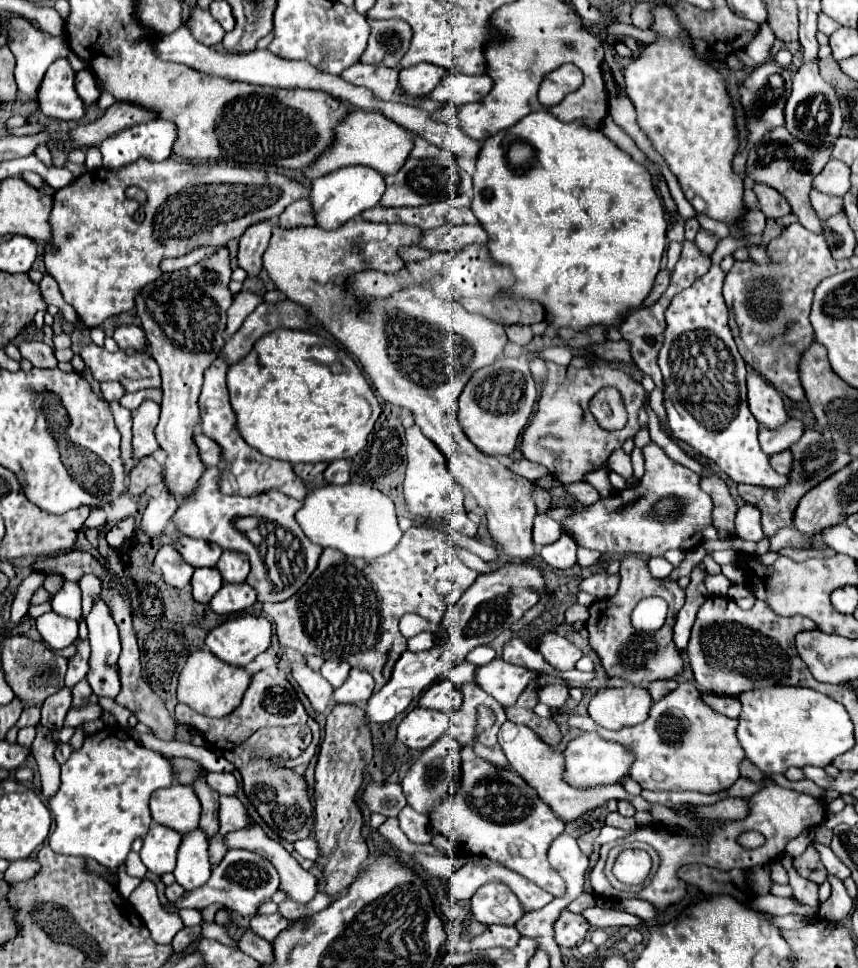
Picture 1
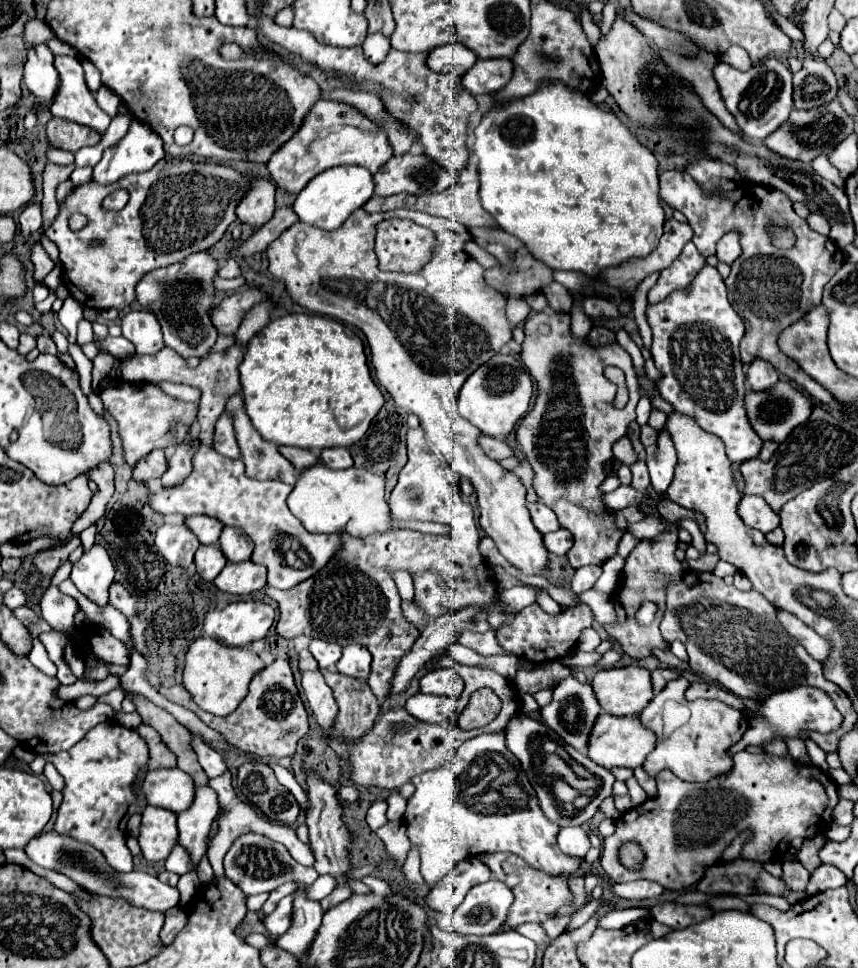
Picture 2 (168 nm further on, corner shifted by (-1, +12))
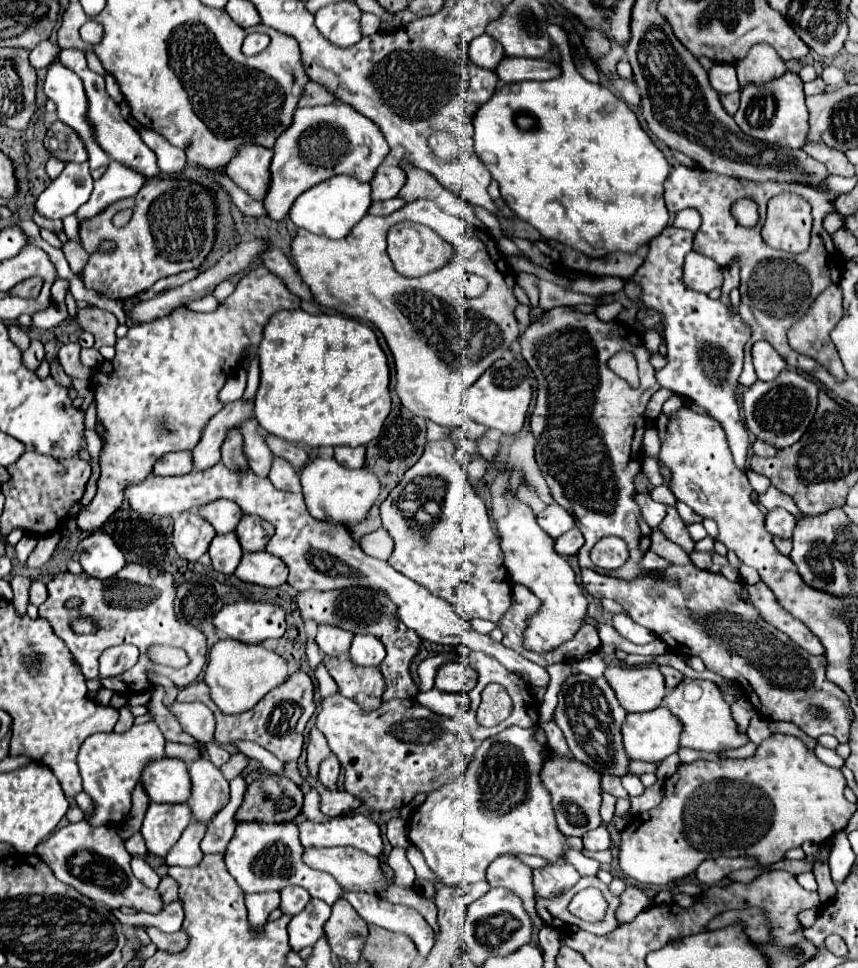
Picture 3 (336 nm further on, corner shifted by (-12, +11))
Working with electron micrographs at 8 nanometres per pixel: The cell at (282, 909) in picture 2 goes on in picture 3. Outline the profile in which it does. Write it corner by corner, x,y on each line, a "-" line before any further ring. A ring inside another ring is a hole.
310,899
308,905
292,917
288,923
288,935
290,935
290,947
292,951
300,951
302,947
314,945
318,937
324,933
322,925
330,917
330,905
322,899

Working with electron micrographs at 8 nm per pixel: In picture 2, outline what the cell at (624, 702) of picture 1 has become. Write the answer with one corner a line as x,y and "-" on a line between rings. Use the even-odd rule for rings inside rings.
641,666
599,670
591,684
603,710
613,716
639,714
653,698
649,670

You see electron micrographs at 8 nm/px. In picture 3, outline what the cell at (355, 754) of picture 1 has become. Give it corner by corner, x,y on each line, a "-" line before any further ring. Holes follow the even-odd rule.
324,657
324,665
344,697
366,711
376,711
382,705
386,681
378,669
358,667
350,657

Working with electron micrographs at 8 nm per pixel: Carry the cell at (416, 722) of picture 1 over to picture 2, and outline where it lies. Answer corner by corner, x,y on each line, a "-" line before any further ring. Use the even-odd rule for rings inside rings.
417,692
407,700
405,708
417,720
441,724
451,716
451,712
455,708
455,700
447,698
447,696
435,696
435,694

